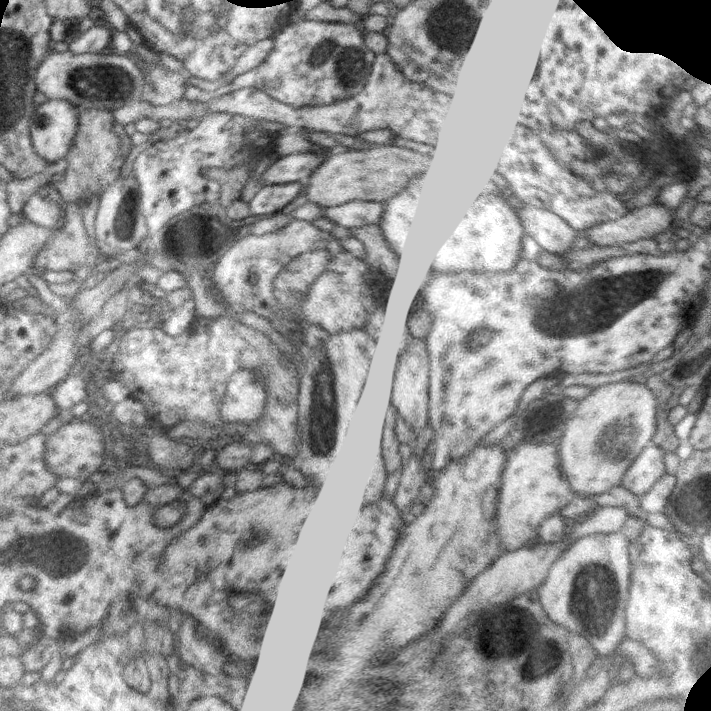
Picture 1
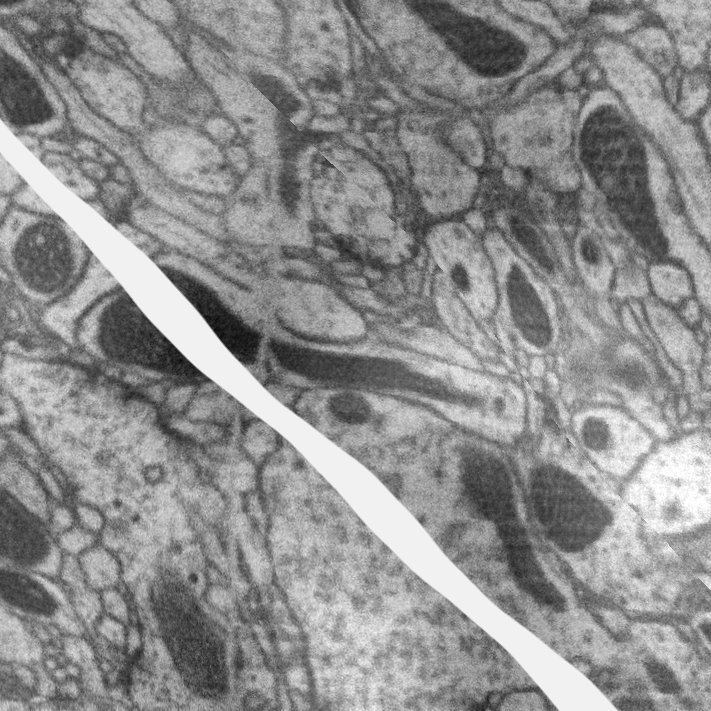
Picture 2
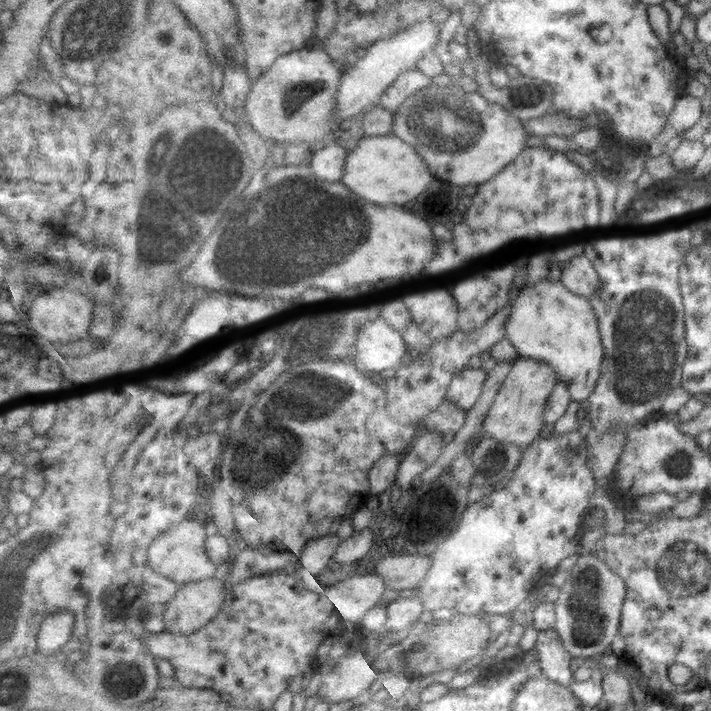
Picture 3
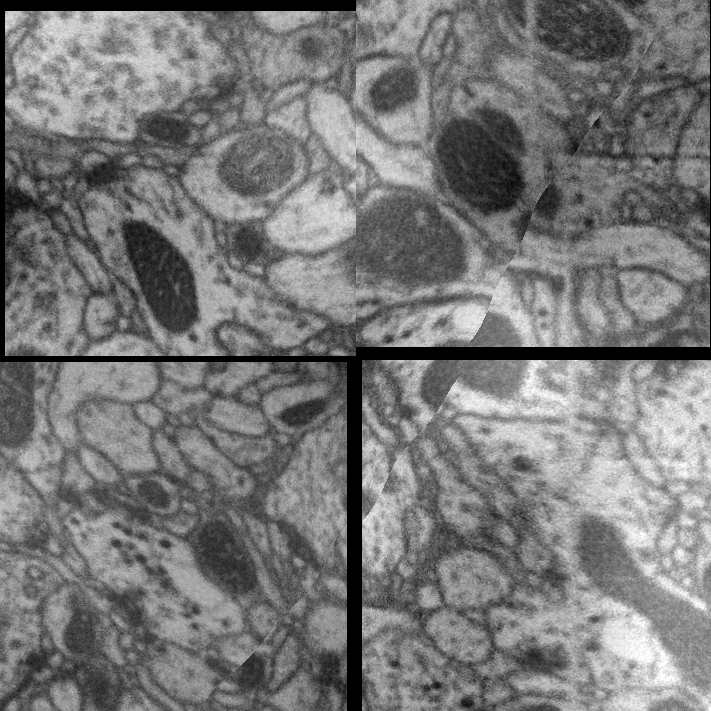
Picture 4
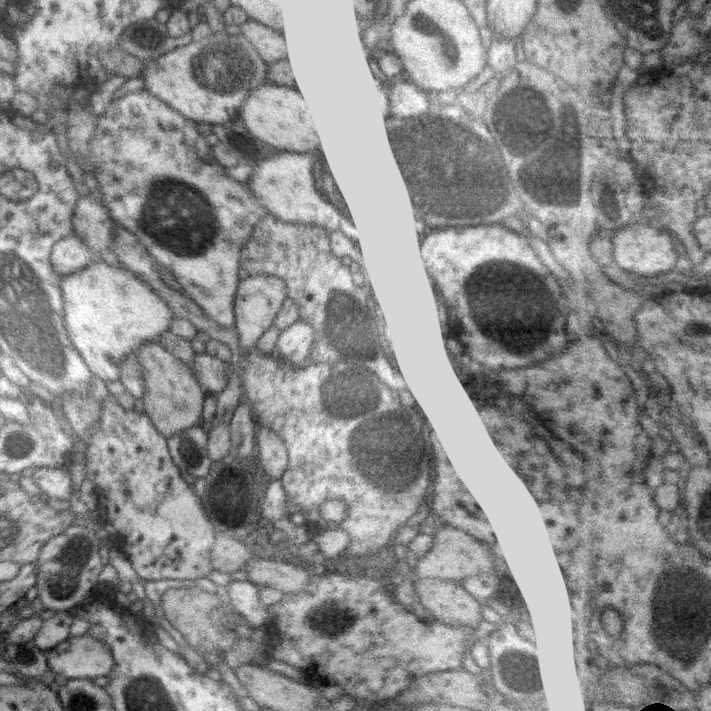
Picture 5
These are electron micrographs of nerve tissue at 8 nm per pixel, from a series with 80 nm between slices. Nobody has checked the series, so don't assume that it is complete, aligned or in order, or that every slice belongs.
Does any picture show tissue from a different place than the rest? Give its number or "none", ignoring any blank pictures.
2

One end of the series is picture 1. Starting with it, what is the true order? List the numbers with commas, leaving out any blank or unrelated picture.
1, 4, 3, 5

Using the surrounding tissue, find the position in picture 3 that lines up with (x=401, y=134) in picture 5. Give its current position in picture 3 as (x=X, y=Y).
(x=334, y=201)

